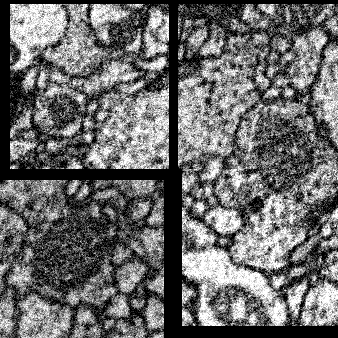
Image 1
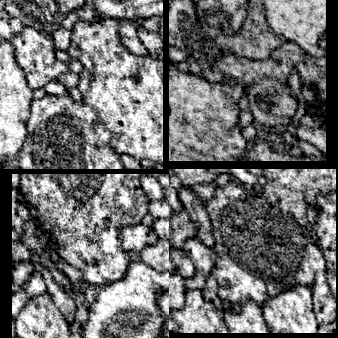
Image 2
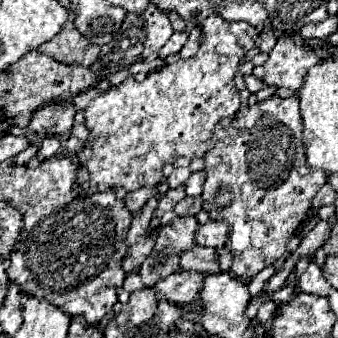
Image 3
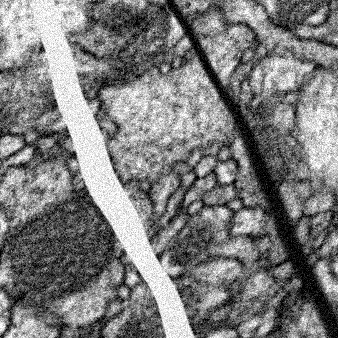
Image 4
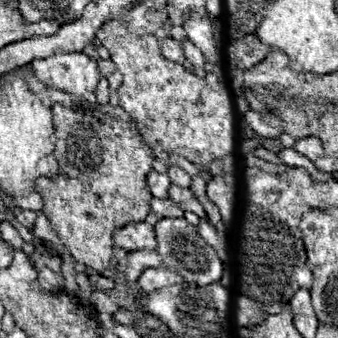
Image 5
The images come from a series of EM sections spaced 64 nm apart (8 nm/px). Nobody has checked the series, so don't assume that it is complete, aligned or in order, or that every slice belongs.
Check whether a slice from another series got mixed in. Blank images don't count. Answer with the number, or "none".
none

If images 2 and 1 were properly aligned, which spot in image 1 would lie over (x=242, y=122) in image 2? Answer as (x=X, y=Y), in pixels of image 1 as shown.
(x=92, y=134)

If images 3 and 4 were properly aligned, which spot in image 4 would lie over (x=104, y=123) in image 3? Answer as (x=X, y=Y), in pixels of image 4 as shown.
(x=129, y=113)

